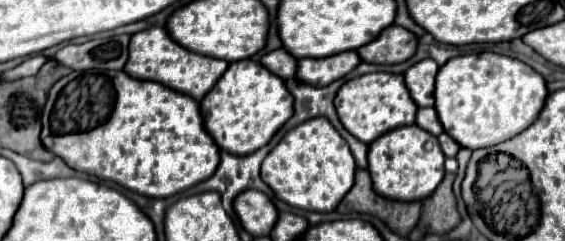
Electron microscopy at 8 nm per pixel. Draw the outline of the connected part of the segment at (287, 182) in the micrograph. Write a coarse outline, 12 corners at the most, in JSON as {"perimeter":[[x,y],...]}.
{"perimeter":[[325,117],[293,127],[261,179],[291,207],[329,213],[355,159]]}

